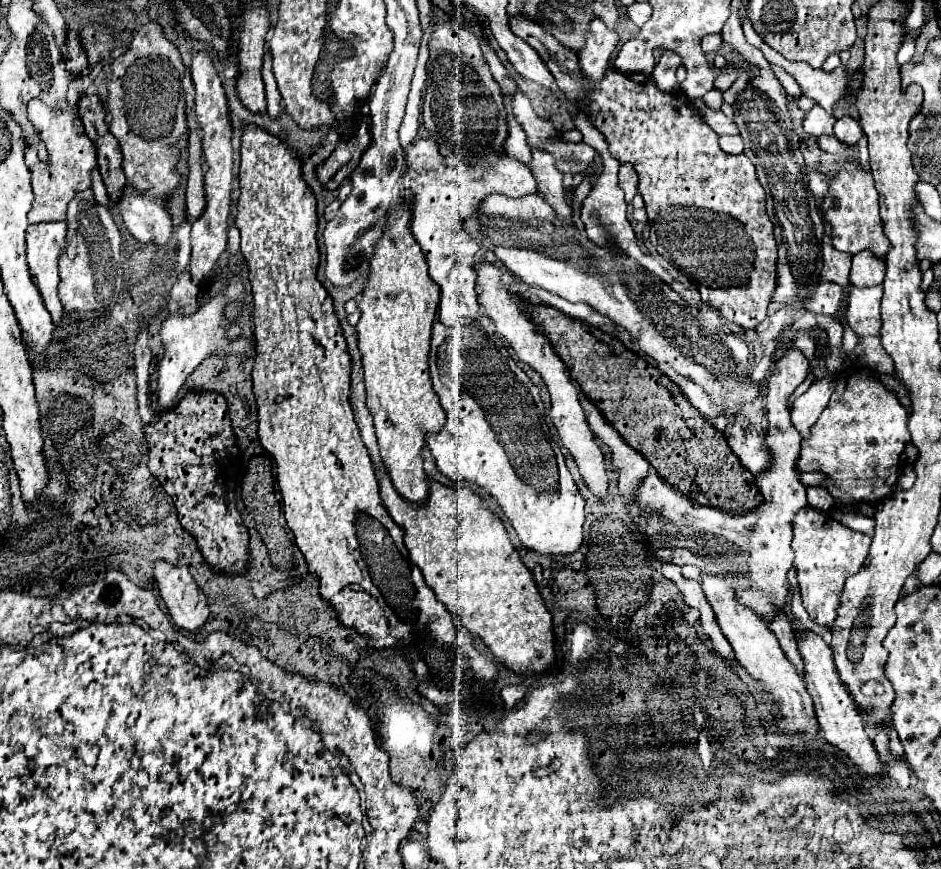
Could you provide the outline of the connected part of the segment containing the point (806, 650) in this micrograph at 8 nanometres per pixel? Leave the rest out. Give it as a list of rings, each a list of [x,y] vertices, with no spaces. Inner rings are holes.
[[[793,615],[793,623],[795,623],[795,639],[797,639],[797,649],[799,649],[799,655],[803,659],[803,665],[805,665],[805,675],[803,675],[803,681],[807,685],[807,691],[809,695],[813,697],[813,705],[815,705],[815,717],[819,721],[819,727],[823,731],[823,737],[839,747],[841,751],[845,751],[849,755],[849,759],[859,767],[859,773],[865,775],[865,777],[875,777],[875,775],[881,775],[883,773],[883,765],[879,761],[879,755],[873,747],[873,741],[867,737],[865,729],[863,729],[863,723],[861,723],[861,715],[857,711],[857,705],[855,701],[851,699],[847,687],[841,683],[839,679],[839,673],[837,673],[837,667],[833,663],[833,651],[831,651],[831,645],[827,645],[823,641],[821,635],[809,631],[795,615]]]

